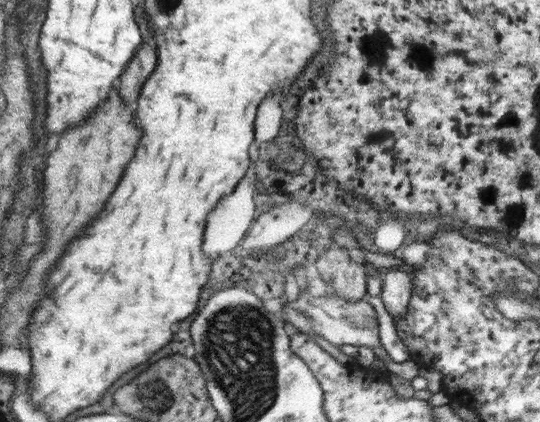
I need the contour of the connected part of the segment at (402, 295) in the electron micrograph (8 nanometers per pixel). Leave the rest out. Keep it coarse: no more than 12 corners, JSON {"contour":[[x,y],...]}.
{"contour":[[404,267],[382,273],[380,297],[392,319],[404,317],[414,286]]}

